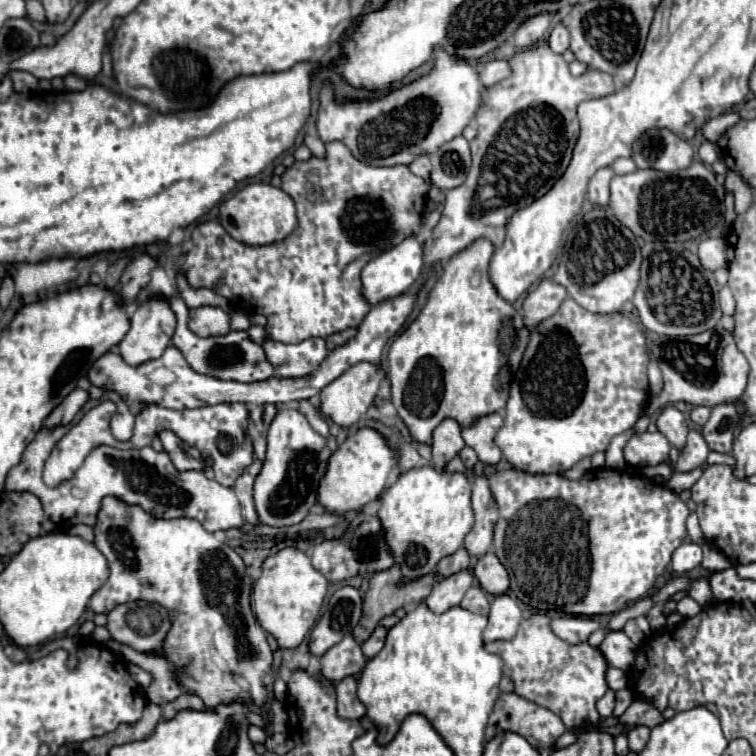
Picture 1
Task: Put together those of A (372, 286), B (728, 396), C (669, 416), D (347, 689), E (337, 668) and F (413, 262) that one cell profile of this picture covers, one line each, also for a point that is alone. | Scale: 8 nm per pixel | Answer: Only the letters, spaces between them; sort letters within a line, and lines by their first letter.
A F
B
C
D
E

